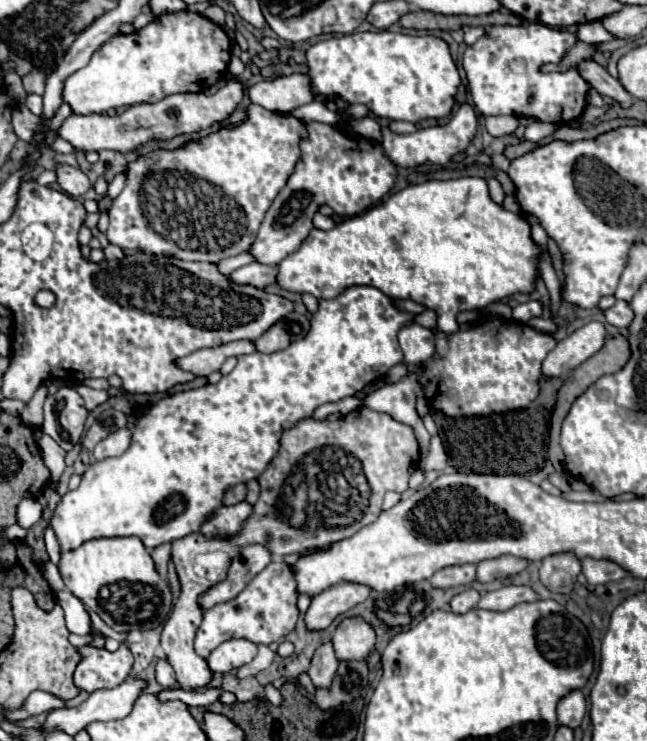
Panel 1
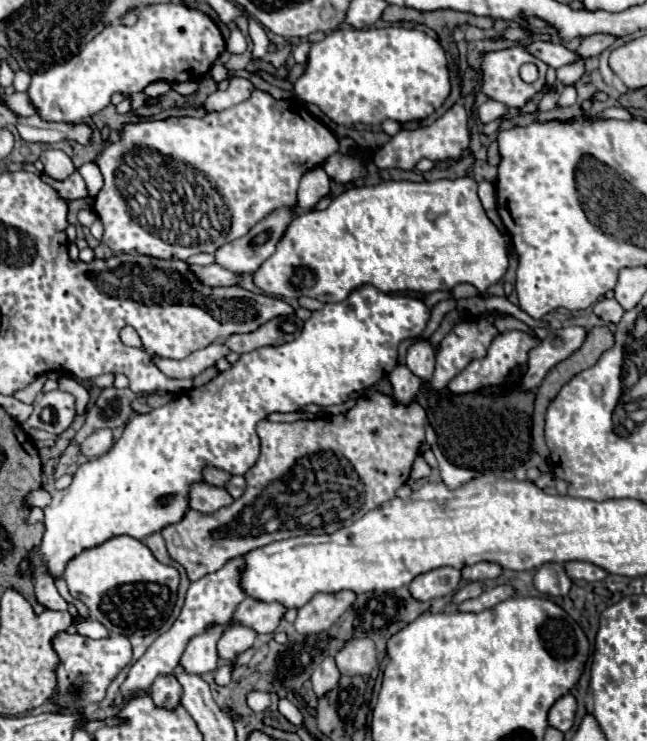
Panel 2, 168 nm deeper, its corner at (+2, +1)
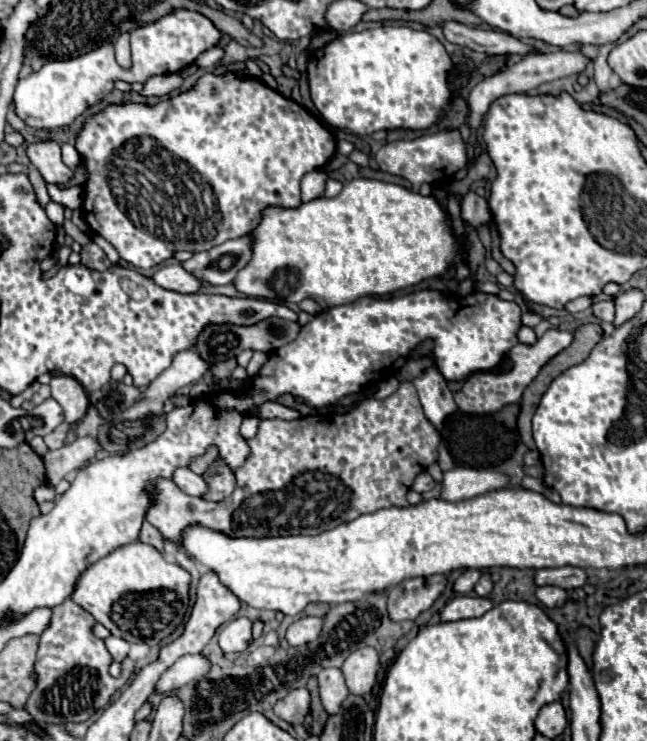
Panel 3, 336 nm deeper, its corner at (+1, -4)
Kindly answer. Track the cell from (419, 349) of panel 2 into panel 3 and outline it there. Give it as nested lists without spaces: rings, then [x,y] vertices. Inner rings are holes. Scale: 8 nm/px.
[[[428,368],[426,372],[422,372],[414,380],[414,386],[418,390],[420,404],[424,408],[424,416],[440,432],[442,430],[442,422],[458,410],[446,380],[442,378],[442,374],[436,368]]]

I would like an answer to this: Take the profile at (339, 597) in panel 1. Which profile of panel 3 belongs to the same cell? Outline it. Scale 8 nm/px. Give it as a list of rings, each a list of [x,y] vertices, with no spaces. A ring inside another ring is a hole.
[[[300,618],[298,622],[290,624],[290,628],[286,630],[286,640],[290,646],[302,646],[306,642],[312,642],[314,638],[318,638],[320,630],[322,630],[324,620],[322,618]]]

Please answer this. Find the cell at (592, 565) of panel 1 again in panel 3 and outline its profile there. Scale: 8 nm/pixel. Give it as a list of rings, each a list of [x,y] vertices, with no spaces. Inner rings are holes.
[[[560,566],[560,568],[542,568],[534,574],[536,586],[558,586],[564,590],[584,586],[588,574],[578,566]]]

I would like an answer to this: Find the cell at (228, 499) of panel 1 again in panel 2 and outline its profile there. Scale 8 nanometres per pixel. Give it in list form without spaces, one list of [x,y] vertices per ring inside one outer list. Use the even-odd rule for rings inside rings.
[[[205,467],[203,471],[203,477],[207,483],[215,485],[215,487],[225,487],[225,483],[231,479],[231,475],[227,471],[221,471],[221,469],[215,469],[215,467]]]

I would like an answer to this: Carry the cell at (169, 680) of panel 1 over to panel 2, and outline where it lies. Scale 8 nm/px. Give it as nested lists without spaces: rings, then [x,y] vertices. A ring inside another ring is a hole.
[[[173,675],[157,677],[151,685],[151,697],[161,707],[175,707],[181,699],[181,685]]]

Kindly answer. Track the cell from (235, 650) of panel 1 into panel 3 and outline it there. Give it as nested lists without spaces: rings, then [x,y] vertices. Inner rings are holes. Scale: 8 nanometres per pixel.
[[[234,618],[220,632],[220,648],[228,652],[244,652],[252,644],[252,620]]]

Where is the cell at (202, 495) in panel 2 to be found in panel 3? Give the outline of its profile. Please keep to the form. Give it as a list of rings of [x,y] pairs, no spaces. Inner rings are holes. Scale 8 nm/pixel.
[[[178,468],[178,470],[174,470],[172,480],[176,482],[176,486],[182,492],[186,492],[190,496],[202,496],[206,492],[206,484],[204,484],[202,476],[194,474],[190,468]]]

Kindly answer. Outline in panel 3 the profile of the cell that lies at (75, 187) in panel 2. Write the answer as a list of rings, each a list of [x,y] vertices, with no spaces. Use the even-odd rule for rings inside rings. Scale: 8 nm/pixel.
[[[48,202],[48,206],[44,210],[46,210],[46,216],[50,218],[50,222],[54,222],[54,226],[60,228],[64,222],[64,206],[60,206],[56,202]]]

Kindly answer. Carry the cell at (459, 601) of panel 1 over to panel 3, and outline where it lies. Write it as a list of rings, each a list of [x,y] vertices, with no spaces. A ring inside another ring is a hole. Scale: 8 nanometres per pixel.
[[[482,574],[480,580],[478,580],[478,584],[476,584],[476,588],[474,588],[474,592],[478,596],[488,596],[492,592],[492,586],[494,586],[494,582],[492,582],[490,574]]]

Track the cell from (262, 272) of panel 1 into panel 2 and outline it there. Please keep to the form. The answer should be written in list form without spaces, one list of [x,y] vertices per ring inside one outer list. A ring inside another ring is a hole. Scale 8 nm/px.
[[[191,265],[193,273],[199,277],[201,283],[209,285],[209,287],[221,287],[221,285],[239,285],[241,277],[239,273],[229,273],[229,269],[221,269],[221,265],[207,265],[207,267],[199,267],[199,265]]]

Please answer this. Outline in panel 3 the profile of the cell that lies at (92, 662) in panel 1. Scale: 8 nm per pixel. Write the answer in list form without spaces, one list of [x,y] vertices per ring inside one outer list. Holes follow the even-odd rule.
[[[66,600],[64,604],[52,610],[50,624],[40,636],[40,646],[36,654],[34,674],[36,688],[30,692],[26,702],[26,710],[30,716],[44,724],[68,724],[68,722],[84,722],[96,710],[104,708],[110,698],[130,680],[134,674],[134,660],[126,658],[122,664],[122,674],[112,678],[108,666],[112,662],[104,642],[94,636],[96,620],[90,612],[82,610],[74,600]]]

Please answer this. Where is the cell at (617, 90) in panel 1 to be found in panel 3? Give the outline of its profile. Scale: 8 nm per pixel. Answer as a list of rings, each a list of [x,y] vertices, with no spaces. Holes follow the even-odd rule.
[[[446,22],[442,24],[442,32],[448,42],[456,46],[466,46],[484,54],[516,56],[516,54],[534,52],[530,46],[522,44],[518,38],[492,28],[486,30],[480,26],[466,26],[462,22]]]

